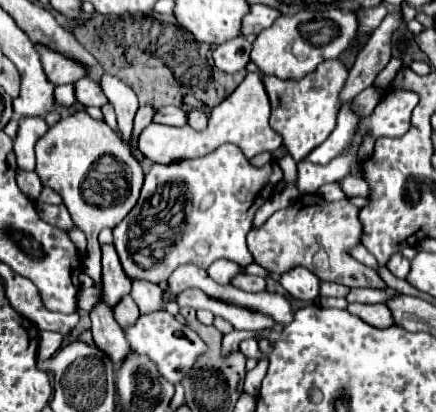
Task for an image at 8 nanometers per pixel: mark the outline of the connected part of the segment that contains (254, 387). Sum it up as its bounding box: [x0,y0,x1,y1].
[243,359,267,395]

